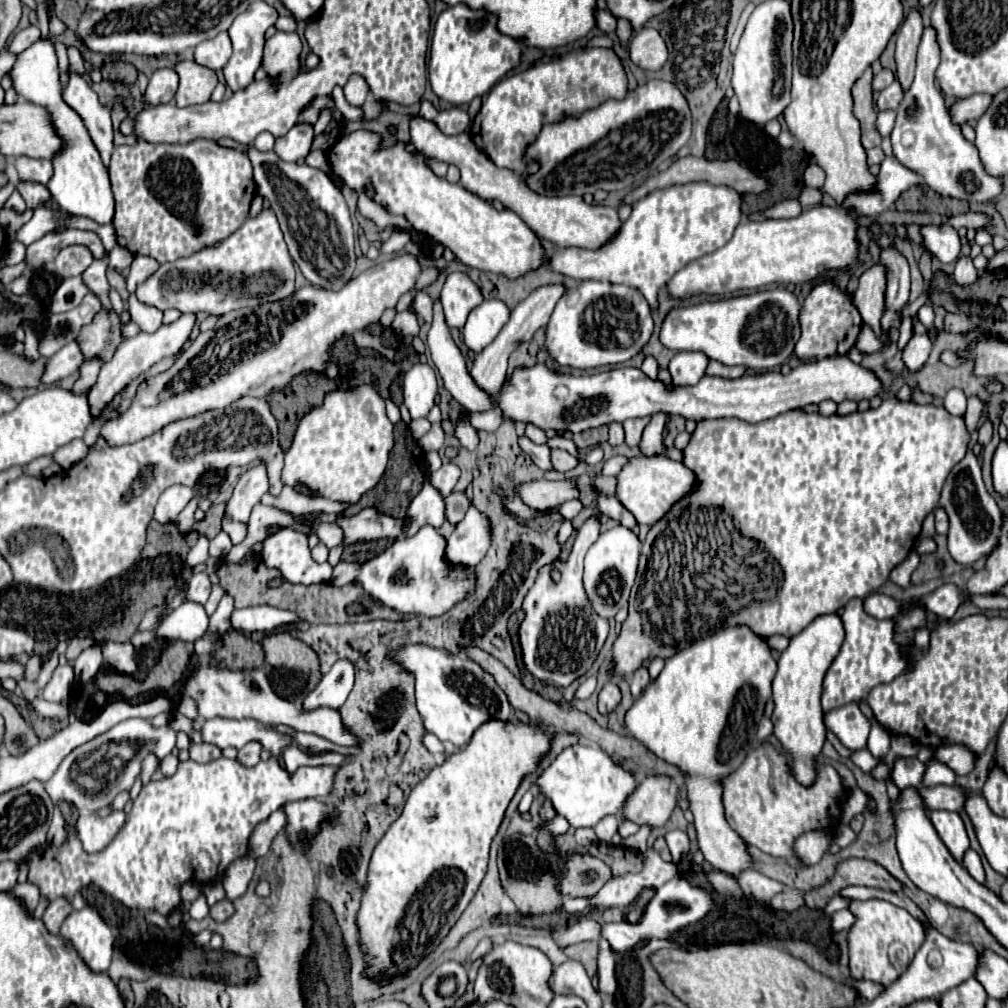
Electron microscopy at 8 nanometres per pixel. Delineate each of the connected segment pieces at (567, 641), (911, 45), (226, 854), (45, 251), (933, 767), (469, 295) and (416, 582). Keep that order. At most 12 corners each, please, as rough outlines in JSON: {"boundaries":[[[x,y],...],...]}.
{"boundaries":[[[598,514],[566,562],[524,598],[526,670],[560,688],[594,664],[608,636],[582,588]],[[918,10],[908,14],[896,36],[898,80],[910,88],[922,36]],[[180,762],[142,786],[104,852],[26,858],[42,900],[96,886],[168,916],[220,880],[282,802],[336,768]],[[50,232],[26,248],[26,270],[44,268],[72,244],[94,258],[104,246],[94,232]],[[934,748],[926,762],[922,786],[956,782],[956,774],[936,760]],[[450,272],[440,302],[446,324],[458,330],[482,302],[464,272]],[[424,526],[328,584],[360,582],[400,614],[440,616],[474,586]]]}

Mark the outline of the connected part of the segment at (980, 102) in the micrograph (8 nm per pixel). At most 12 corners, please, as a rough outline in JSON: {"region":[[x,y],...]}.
{"region":[[974,94],[950,108],[952,120],[978,120],[992,104],[992,96]]}

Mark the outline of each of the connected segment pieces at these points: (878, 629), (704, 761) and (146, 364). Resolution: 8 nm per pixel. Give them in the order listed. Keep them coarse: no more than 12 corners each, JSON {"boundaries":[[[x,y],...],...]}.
{"boundaries":[[[852,598],[822,708],[860,702],[906,668],[894,622]],[[746,626],[668,658],[624,728],[690,776],[700,850],[750,870],[718,780],[744,762],[776,660]],[[194,314],[124,340],[88,390],[100,412],[130,380],[188,342]]]}

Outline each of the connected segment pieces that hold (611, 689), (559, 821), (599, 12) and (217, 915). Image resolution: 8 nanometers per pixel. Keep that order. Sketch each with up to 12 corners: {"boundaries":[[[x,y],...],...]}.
{"boundaries":[[[606,682],[598,694],[598,710],[612,712],[620,704],[620,688]],[[556,816],[543,824],[550,834],[566,834],[568,822]],[[596,8],[596,26],[610,34],[616,30],[616,18]],[[220,900],[210,906],[210,916],[224,922],[232,912],[230,900]]]}

